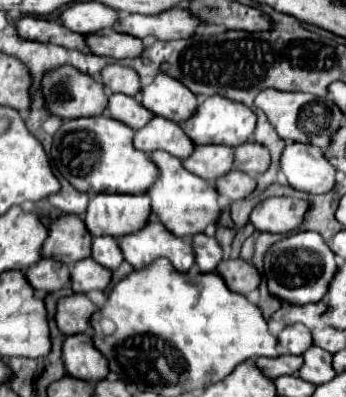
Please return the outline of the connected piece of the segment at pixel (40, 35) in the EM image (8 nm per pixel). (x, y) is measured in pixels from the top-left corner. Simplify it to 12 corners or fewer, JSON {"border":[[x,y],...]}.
{"border":[[24,16],[16,30],[26,40],[90,52],[82,34],[58,22]]}

